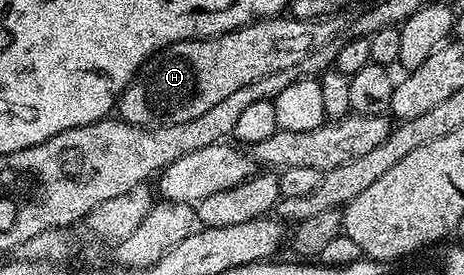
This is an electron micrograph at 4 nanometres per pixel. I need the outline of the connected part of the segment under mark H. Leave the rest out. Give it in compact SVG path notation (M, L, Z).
M285 17L259 19L222 35L212 35L210 39L184 39L178 43L170 43L150 57L145 66L126 85L125 92L119 100L120 118L137 127L195 121L195 117L203 117L207 109L219 105L219 101L223 101L225 97L231 97L235 89L243 89L243 85L251 85L251 81L259 81L259 77L279 73L279 69L297 67L312 51L326 46L332 40L329 38L337 31L338 20L333 17L326 17L320 21L281 18Z

